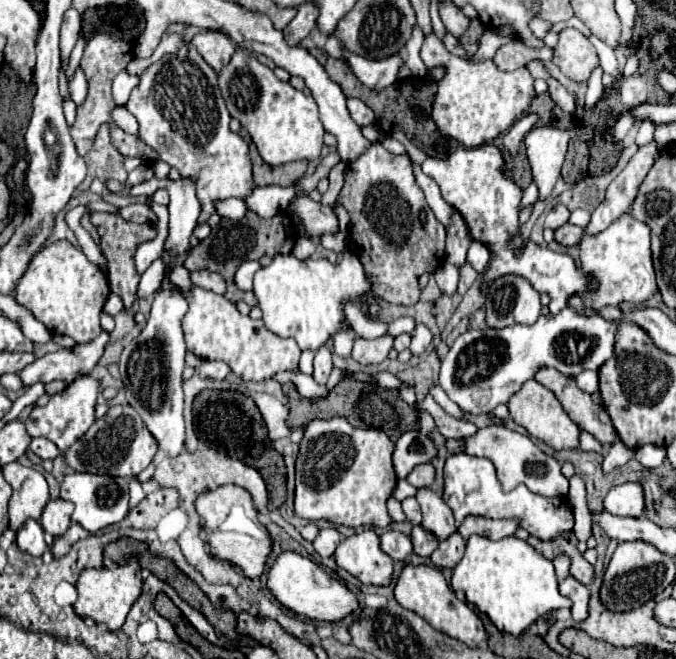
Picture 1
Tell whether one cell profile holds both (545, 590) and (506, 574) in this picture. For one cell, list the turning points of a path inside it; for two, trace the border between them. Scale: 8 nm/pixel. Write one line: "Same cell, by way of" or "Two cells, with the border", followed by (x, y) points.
Same cell, by way of (524, 588)

